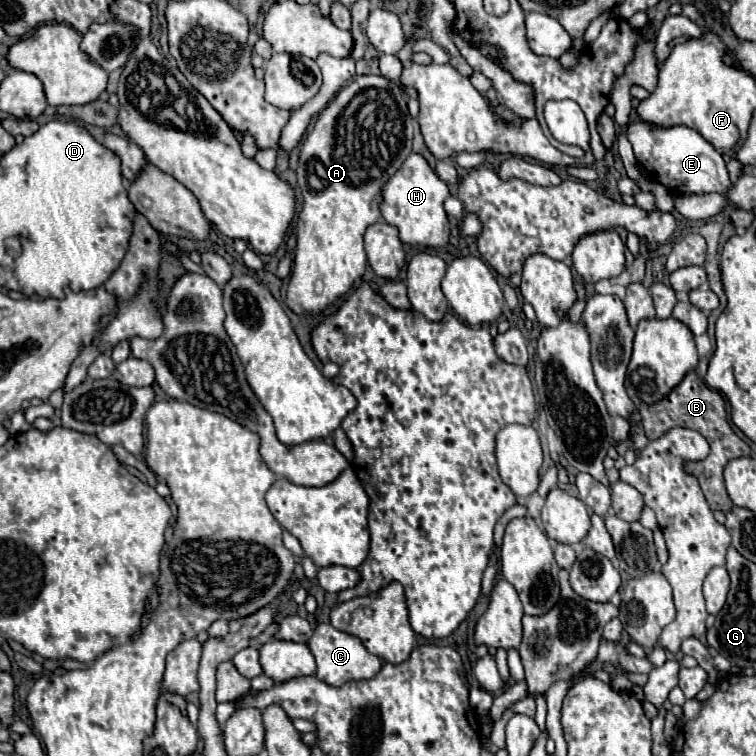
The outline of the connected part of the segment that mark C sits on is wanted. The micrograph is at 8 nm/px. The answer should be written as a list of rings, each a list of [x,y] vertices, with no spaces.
[[[319,624],[315,628],[311,640],[307,642],[307,646],[311,648],[315,662],[317,662],[317,674],[315,676],[319,680],[327,682],[329,686],[343,686],[345,682],[351,682],[351,680],[369,680],[383,666],[383,660],[379,660],[375,654],[369,654],[359,638],[349,636],[345,632],[339,632],[331,624]]]

